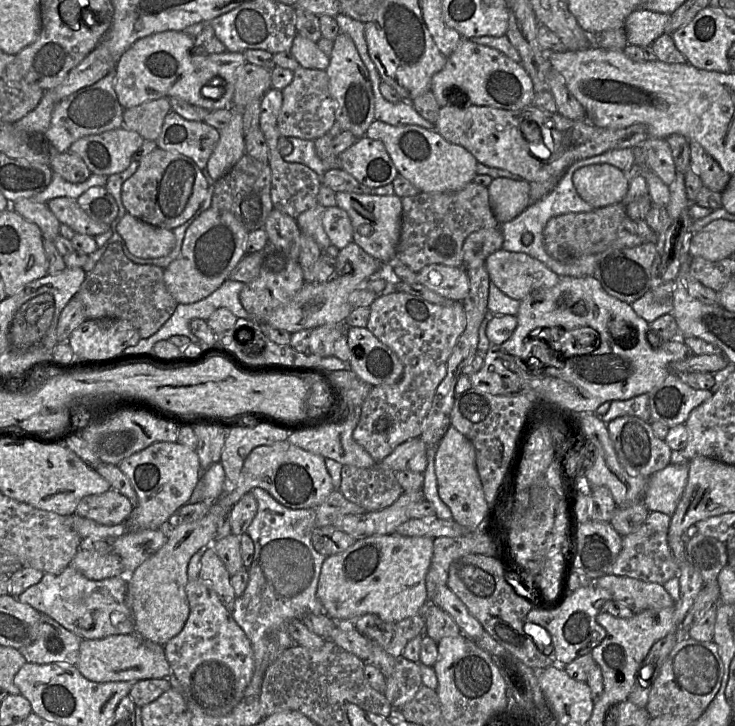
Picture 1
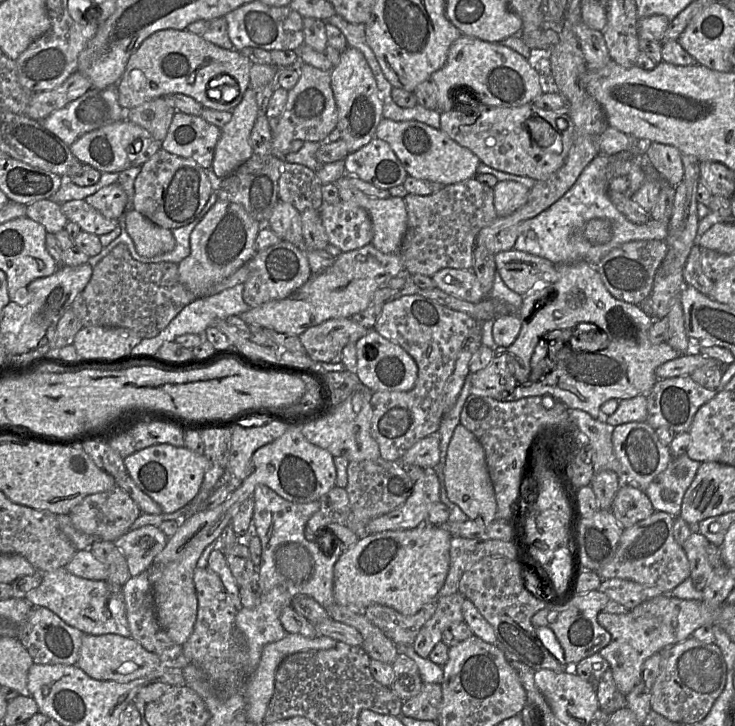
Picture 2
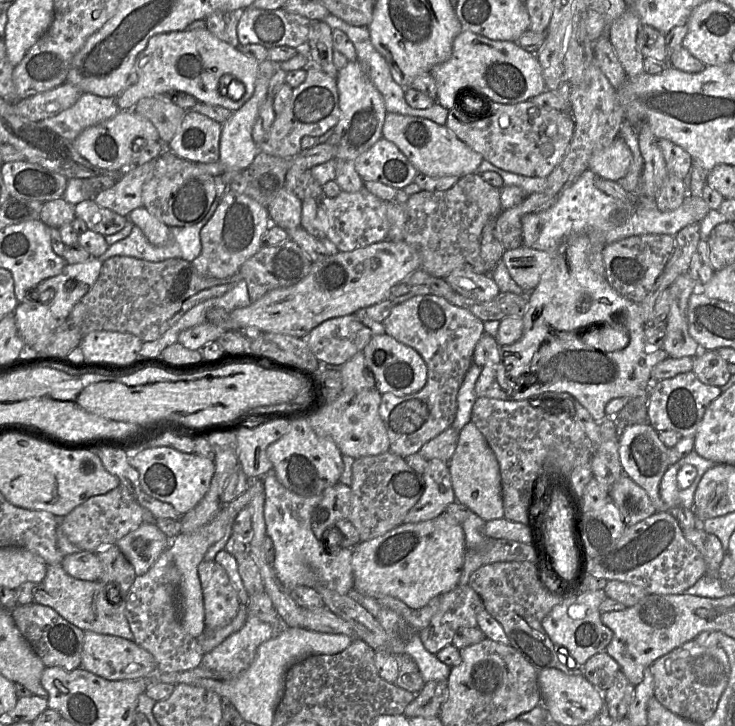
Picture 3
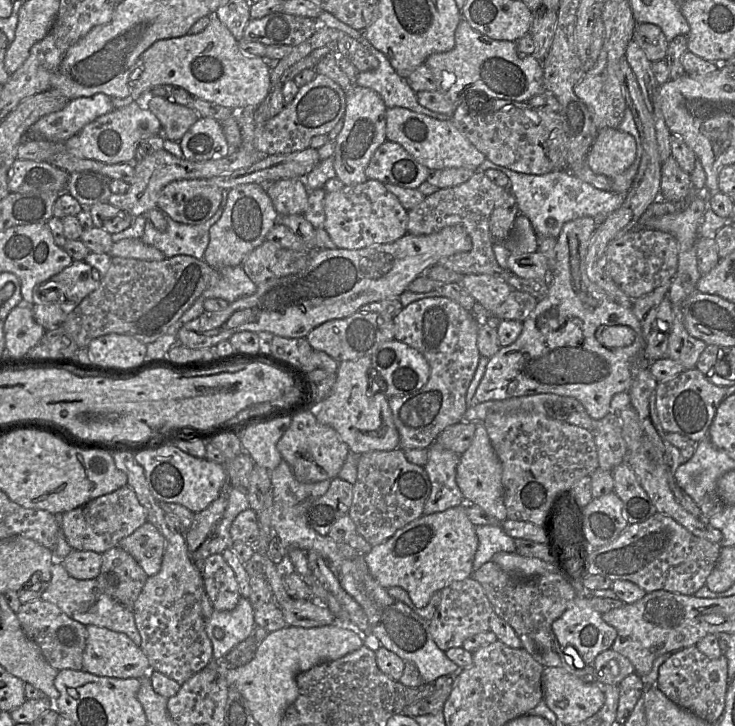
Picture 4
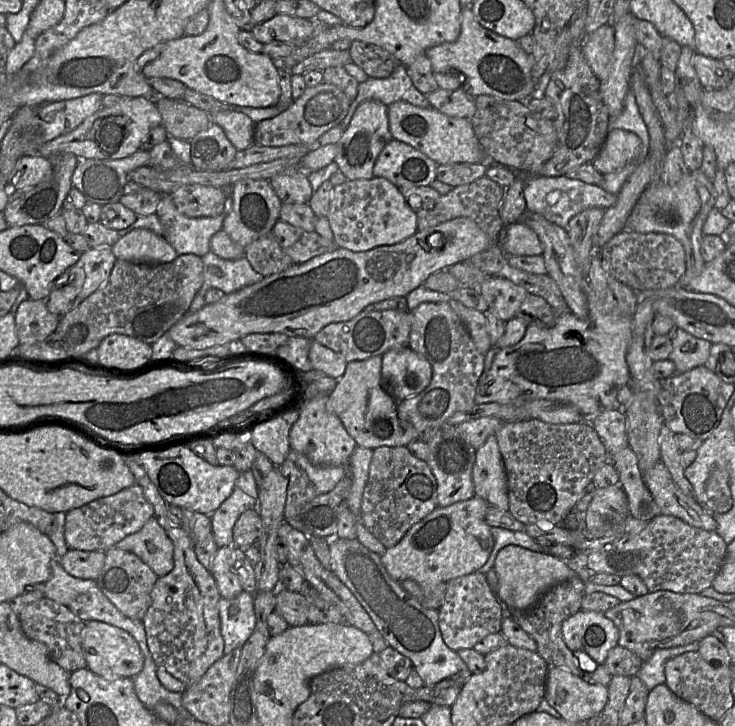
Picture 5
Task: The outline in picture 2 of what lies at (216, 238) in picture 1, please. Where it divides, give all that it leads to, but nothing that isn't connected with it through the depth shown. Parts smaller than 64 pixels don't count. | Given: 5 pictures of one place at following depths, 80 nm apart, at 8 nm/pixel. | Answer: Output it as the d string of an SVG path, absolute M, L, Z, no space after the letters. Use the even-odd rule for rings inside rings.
M217 200L196 224L190 234L190 254L178 263L180 282L196 298L209 295L211 287L231 275L254 256L255 239L262 226L263 224L249 216L240 204Z

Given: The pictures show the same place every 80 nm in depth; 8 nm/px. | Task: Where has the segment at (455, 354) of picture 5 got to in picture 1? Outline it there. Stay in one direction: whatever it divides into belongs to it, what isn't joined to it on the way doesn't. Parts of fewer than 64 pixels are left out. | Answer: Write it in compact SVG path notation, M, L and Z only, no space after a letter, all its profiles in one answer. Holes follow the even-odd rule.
M403 291L382 293L370 305L366 328L388 346L403 364L403 377L393 384L372 388L361 406L353 438L380 463L401 443L419 437L435 391L447 373L447 362L466 327L461 301L434 304Z

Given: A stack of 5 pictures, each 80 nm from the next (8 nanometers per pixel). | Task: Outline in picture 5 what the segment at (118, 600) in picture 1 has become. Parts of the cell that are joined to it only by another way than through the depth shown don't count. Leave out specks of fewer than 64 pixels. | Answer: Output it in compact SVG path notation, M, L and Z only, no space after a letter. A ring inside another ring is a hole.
M58 559L51 561L51 576L44 585L44 597L66 606L84 622L97 620L121 628L131 634L139 647L144 635L142 621L133 620L121 613L100 590L96 580L79 579L68 574Z

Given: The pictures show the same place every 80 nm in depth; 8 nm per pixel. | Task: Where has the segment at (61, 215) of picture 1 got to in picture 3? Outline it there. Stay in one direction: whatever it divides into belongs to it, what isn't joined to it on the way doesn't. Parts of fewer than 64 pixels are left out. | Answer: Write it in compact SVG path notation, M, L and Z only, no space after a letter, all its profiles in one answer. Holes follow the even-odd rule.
M93 199L75 204L75 215L86 223L89 230L104 236L120 231L128 221L126 216L99 206Z

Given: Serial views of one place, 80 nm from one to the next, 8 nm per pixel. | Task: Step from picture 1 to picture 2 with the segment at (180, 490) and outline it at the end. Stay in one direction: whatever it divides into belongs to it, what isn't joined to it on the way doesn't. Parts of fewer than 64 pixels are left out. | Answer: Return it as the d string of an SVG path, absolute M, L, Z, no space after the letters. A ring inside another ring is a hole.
M156 444L137 451L124 458L124 464L137 487L159 504L165 514L171 514L183 508L198 494L207 471L207 459L203 454L170 444Z

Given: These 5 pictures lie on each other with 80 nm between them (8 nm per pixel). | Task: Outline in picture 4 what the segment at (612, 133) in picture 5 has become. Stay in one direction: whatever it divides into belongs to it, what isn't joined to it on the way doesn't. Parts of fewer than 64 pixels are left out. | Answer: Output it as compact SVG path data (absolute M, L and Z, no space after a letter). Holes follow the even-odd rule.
M605 128L599 131L586 164L594 173L613 178L633 164L636 151L633 136L617 128Z

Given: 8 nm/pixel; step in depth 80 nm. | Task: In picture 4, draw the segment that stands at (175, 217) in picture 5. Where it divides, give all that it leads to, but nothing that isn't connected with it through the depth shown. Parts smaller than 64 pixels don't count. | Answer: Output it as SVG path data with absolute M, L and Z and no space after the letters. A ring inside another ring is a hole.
M228 191L224 192L216 213L207 221L189 225L177 222L166 216L167 228L165 231L157 230L151 222L147 221L141 240L162 251L166 258L189 255L202 259L209 243L209 230L223 213Z

